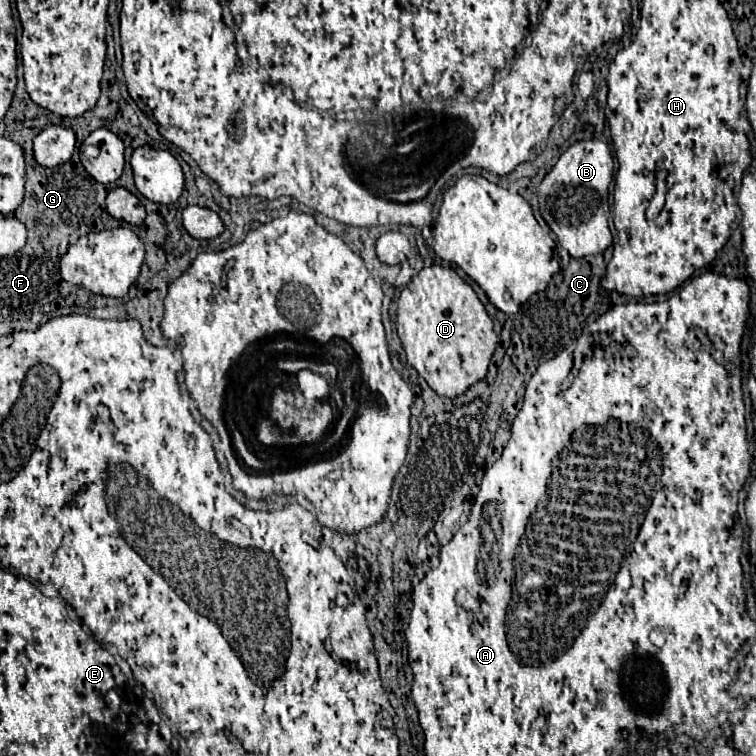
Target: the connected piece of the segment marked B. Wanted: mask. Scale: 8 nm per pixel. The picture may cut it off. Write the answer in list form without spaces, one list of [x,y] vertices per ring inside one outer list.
[[[600,139],[576,141],[570,145],[538,185],[540,215],[556,233],[560,245],[572,257],[588,257],[602,253],[612,243],[608,229],[608,187],[614,177],[614,159],[606,143]]]

